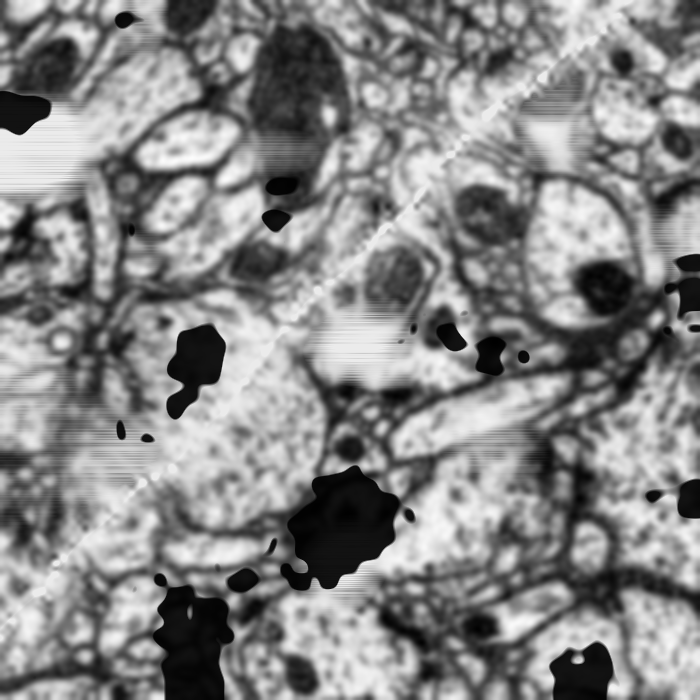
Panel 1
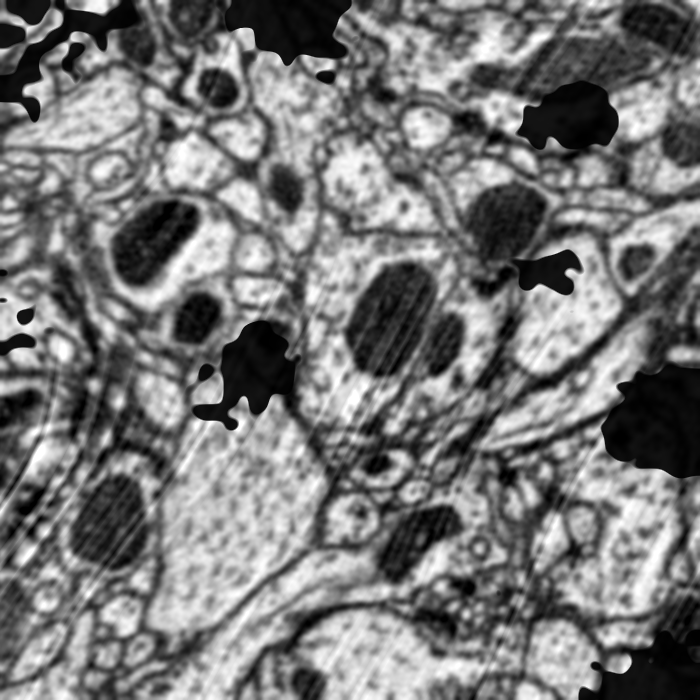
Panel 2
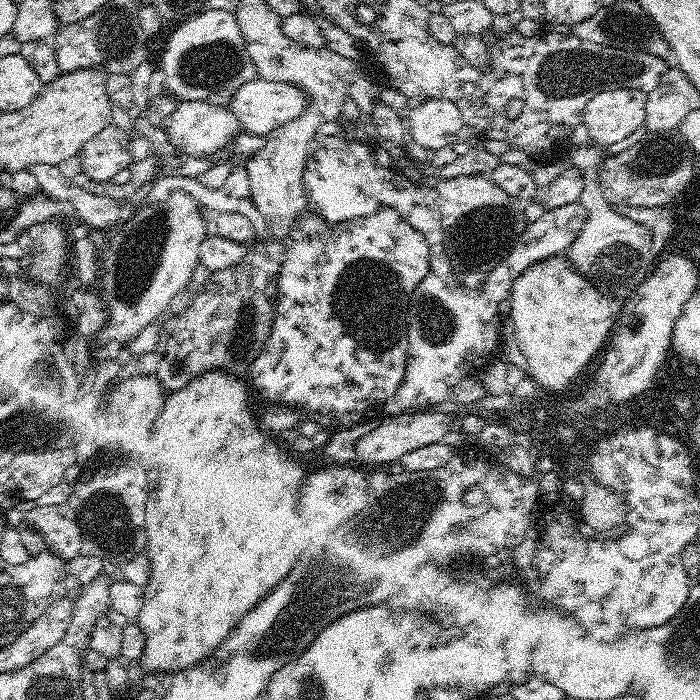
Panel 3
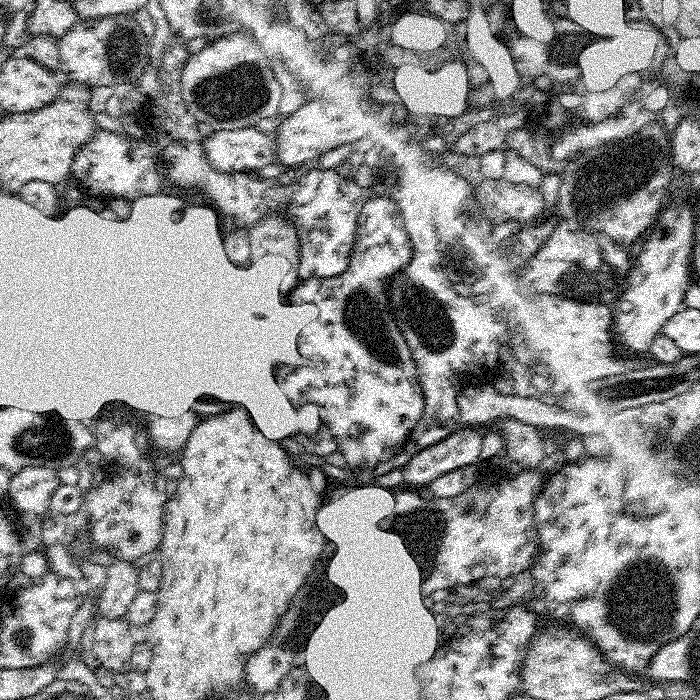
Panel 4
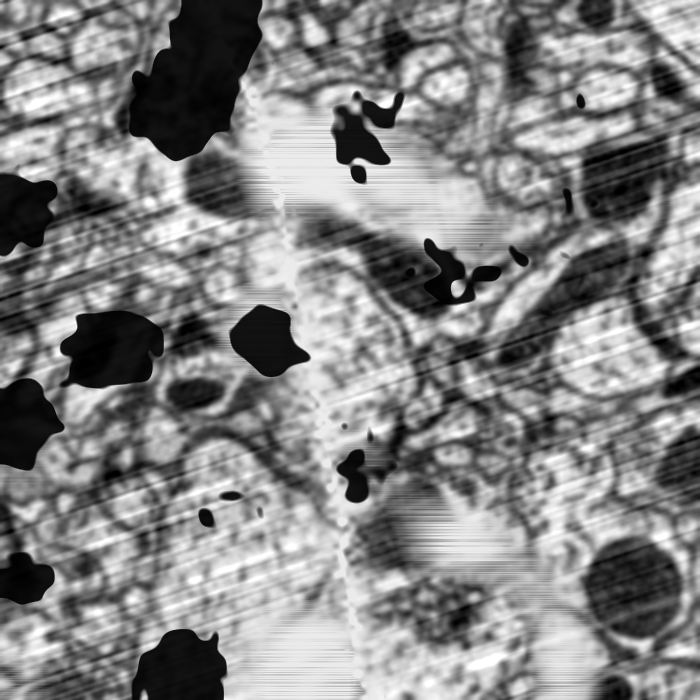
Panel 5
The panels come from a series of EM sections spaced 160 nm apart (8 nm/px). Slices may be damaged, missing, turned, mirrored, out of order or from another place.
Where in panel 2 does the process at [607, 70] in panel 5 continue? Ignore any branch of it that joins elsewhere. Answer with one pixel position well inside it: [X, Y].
[636, 111]

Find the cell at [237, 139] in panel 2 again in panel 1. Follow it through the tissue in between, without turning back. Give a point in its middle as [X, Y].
[188, 139]

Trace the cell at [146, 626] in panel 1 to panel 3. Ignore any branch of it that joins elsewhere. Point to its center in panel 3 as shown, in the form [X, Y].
[127, 598]

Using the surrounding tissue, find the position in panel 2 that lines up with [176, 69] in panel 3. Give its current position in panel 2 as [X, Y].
[190, 88]

